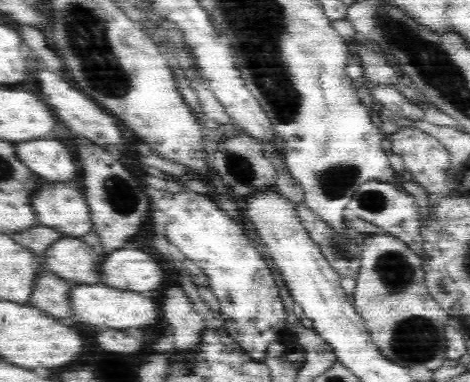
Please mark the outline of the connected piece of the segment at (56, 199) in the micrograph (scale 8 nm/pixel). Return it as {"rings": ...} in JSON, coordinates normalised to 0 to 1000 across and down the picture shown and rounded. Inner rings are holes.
{"rings":[[[91,482],[91,492],[74,513],[72,545],[87,586],[121,597],[143,618],[164,623],[164,618],[202,607],[183,513],[177,513],[168,497],[151,492],[147,482]]]}

